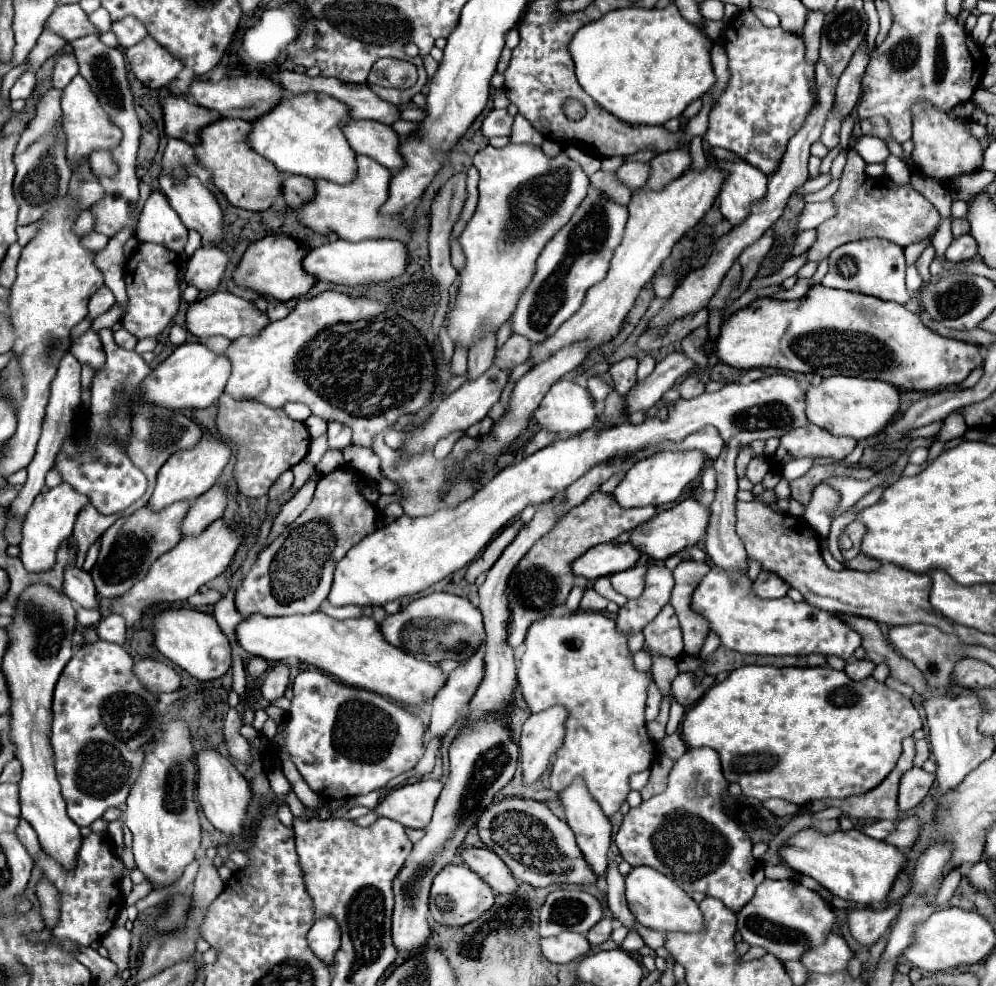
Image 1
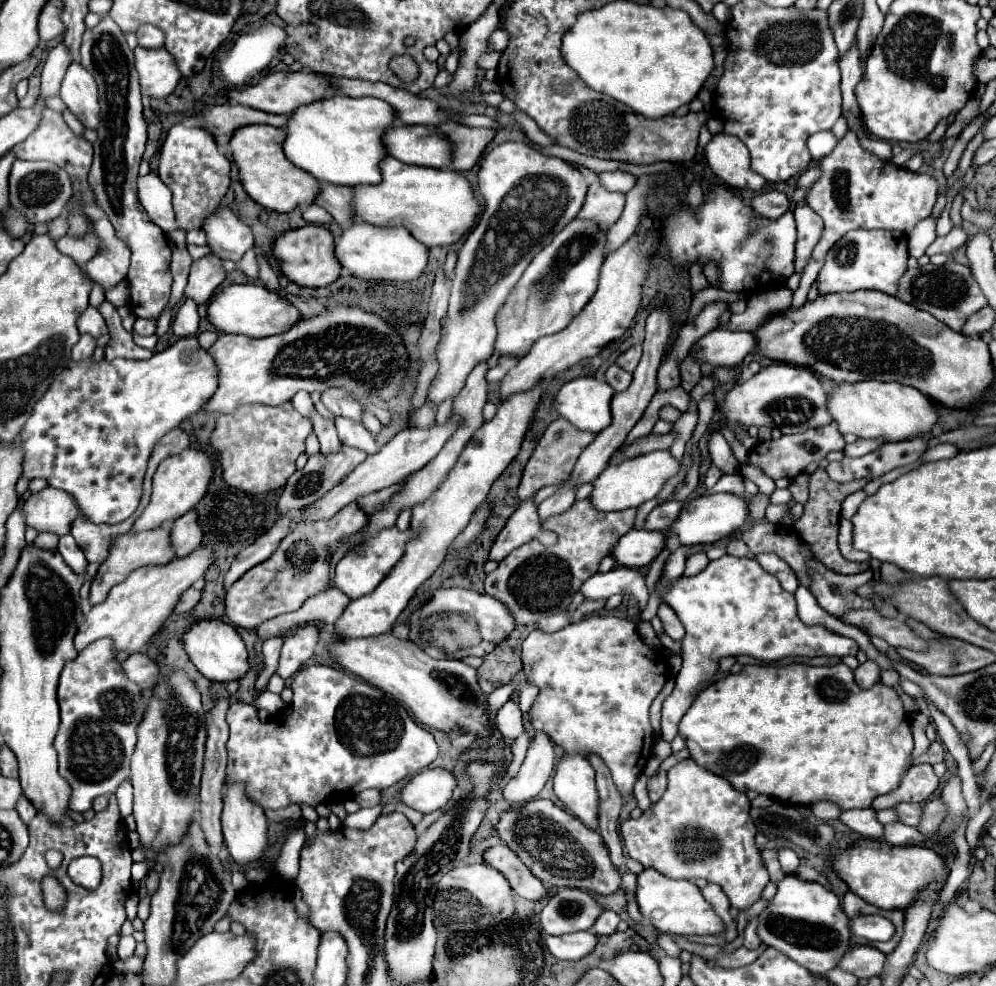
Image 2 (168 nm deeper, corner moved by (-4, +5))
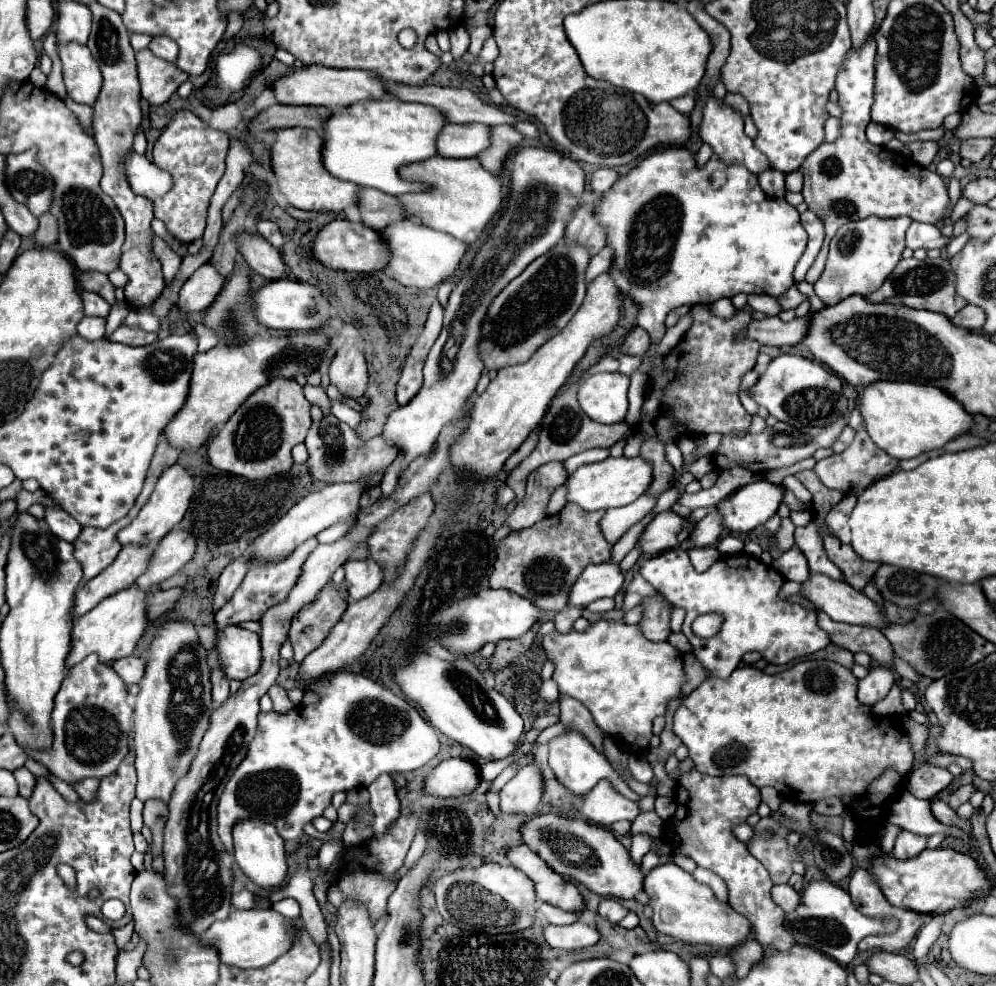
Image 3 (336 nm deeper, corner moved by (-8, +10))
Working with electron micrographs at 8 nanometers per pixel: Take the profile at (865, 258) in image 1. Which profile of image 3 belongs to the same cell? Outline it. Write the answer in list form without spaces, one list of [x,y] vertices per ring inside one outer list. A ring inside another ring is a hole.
[[[869,216],[841,226],[835,238],[831,240],[827,266],[821,278],[815,282],[815,294],[827,306],[833,306],[853,294],[867,296],[875,292],[883,284],[883,280],[893,272],[895,264],[901,260],[901,252],[905,250],[905,232],[911,226],[911,222],[913,220],[909,216]]]

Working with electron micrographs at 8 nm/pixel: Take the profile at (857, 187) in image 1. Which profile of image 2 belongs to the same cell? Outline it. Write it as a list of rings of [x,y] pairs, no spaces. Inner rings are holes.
[[[853,131],[845,133],[845,137],[837,143],[833,153],[829,153],[827,157],[823,157],[823,161],[819,161],[819,167],[823,169],[823,175],[809,189],[805,199],[807,199],[807,205],[823,219],[825,229],[811,253],[807,267],[803,269],[799,289],[793,293],[793,303],[791,303],[793,307],[801,307],[807,301],[807,291],[823,267],[827,251],[847,231],[889,229],[889,231],[911,233],[919,221],[931,215],[931,209],[939,193],[937,181],[933,177],[923,173],[913,173],[903,167],[895,167],[889,161],[881,161],[879,157],[875,157],[873,153],[865,151],[859,145],[857,135]],[[879,225],[885,225],[885,227],[879,227]]]

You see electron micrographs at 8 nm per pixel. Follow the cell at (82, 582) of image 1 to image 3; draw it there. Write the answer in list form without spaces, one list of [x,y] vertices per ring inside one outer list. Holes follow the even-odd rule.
[[[49,506],[45,508],[45,522],[49,524],[49,528],[53,530],[55,536],[67,540],[67,542],[75,542],[75,538],[81,532],[81,526],[75,518],[71,518],[63,508],[59,506]]]

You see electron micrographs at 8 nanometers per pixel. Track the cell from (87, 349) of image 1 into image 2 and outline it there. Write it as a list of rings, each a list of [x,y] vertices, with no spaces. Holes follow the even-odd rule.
[[[87,307],[87,309],[85,309],[85,313],[83,313],[83,315],[79,317],[79,321],[77,321],[77,327],[79,327],[79,333],[81,333],[81,335],[83,335],[83,333],[89,333],[89,335],[95,337],[95,339],[99,339],[101,335],[107,333],[107,325],[105,325],[101,313],[99,313],[95,307]]]

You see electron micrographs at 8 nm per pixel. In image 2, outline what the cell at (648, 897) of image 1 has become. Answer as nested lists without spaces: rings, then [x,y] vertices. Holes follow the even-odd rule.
[[[643,869],[637,875],[637,891],[635,899],[639,905],[639,911],[651,923],[657,931],[669,933],[669,935],[719,935],[723,933],[723,923],[707,905],[703,899],[699,887],[691,881],[683,879],[671,879],[655,869]]]

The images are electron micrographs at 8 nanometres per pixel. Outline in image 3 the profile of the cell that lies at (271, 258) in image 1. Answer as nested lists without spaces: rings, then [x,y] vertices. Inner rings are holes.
[[[333,220],[329,222],[315,238],[311,246],[311,256],[321,260],[321,264],[345,270],[345,272],[377,272],[385,270],[389,262],[389,250],[379,236],[377,230],[369,228],[363,222],[349,222],[349,220]]]

